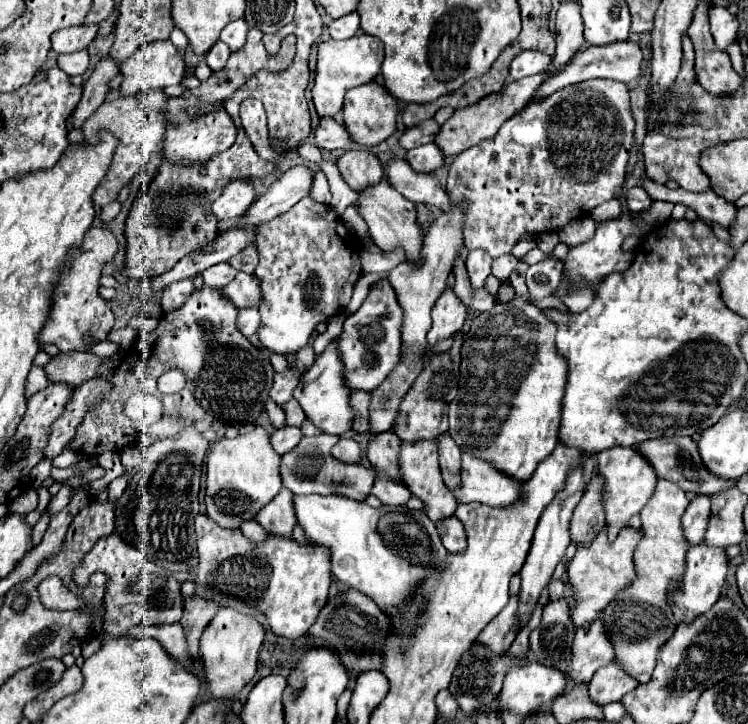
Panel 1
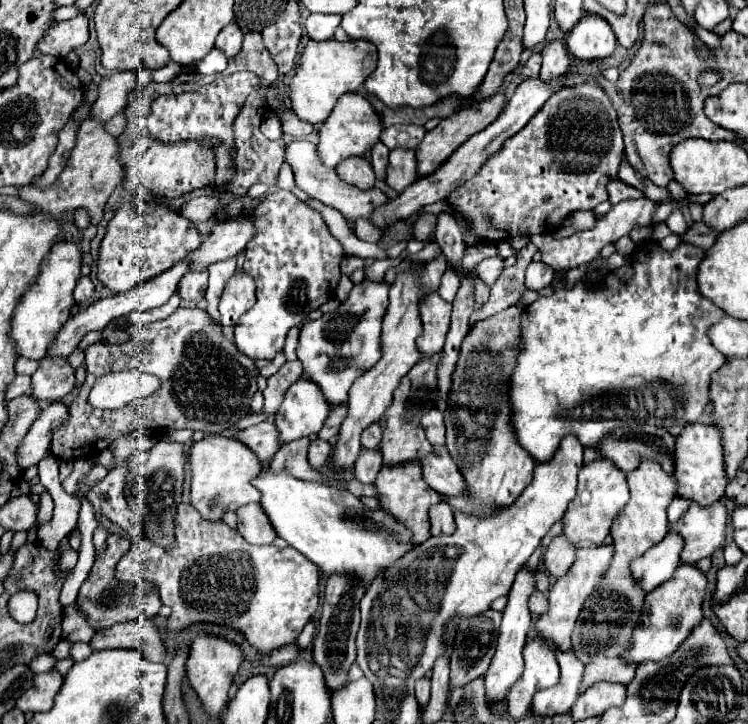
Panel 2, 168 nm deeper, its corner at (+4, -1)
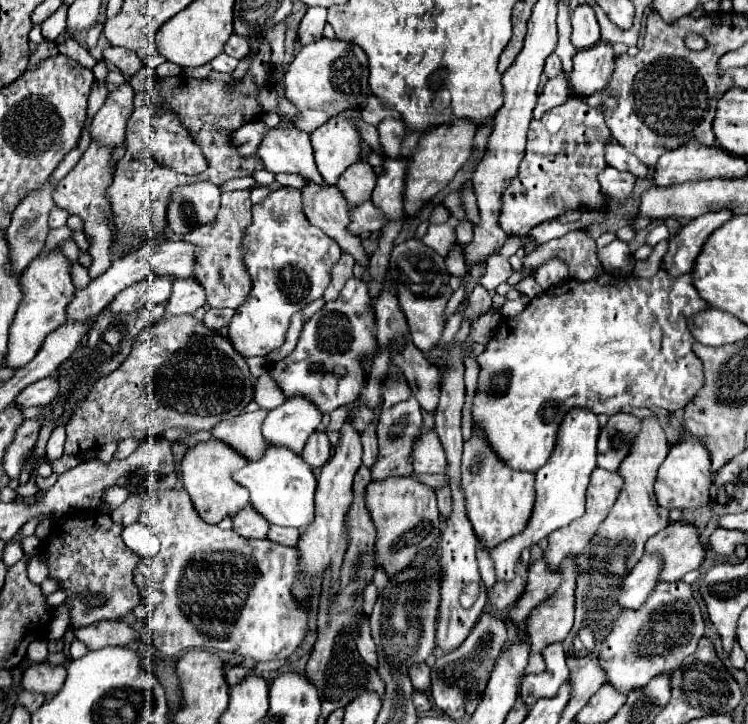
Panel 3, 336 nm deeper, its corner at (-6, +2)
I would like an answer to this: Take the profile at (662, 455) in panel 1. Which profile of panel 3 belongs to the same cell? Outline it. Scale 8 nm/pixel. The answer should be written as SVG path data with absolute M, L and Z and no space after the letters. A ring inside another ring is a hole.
M618 412L610 416L608 424L598 436L598 468L616 472L620 462L628 456L632 436L638 432L638 418L632 414Z

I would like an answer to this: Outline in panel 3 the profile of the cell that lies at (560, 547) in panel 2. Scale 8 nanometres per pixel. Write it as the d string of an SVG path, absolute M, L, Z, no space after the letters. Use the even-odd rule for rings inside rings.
M538 560L532 564L532 568L528 570L528 580L526 580L526 596L522 596L522 600L518 600L518 604L514 604L514 608L508 612L508 618L512 620L512 624L520 626L528 614L542 604L542 600L546 600L546 596L550 596L550 592L554 592L560 584L560 576L558 570L548 570L544 560Z

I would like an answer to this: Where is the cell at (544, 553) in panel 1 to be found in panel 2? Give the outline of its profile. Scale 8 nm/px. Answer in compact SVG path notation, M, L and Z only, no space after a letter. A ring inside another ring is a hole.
M522 567L516 573L514 585L508 593L508 605L504 609L504 617L502 617L502 625L498 631L498 645L496 645L496 653L492 657L490 669L484 675L486 681L486 699L490 705L494 705L496 701L502 701L508 693L508 689L516 683L516 679L522 675L524 671L524 661L522 661L522 649L528 641L528 631L532 629L532 615L528 611L528 599L530 595L536 591L536 571L530 567Z

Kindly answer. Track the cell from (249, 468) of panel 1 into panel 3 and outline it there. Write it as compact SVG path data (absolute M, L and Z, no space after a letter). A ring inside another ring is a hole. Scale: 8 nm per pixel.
M218 440L198 442L194 448L190 448L180 462L180 478L184 484L184 490L190 494L190 500L194 504L194 510L198 510L198 516L208 524L218 524L226 516L234 516L238 510L250 504L250 494L246 488L238 486L238 482L232 480L232 472L242 468L248 460L234 452L230 446L220 444Z

